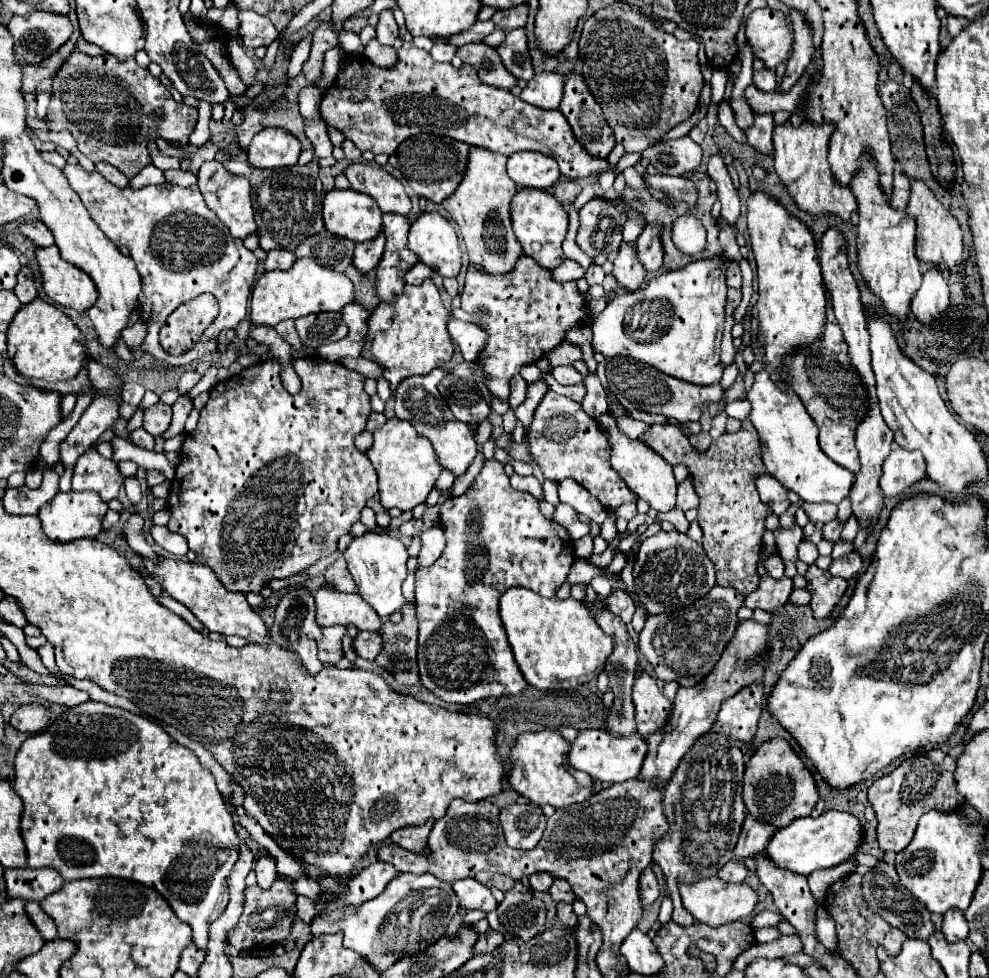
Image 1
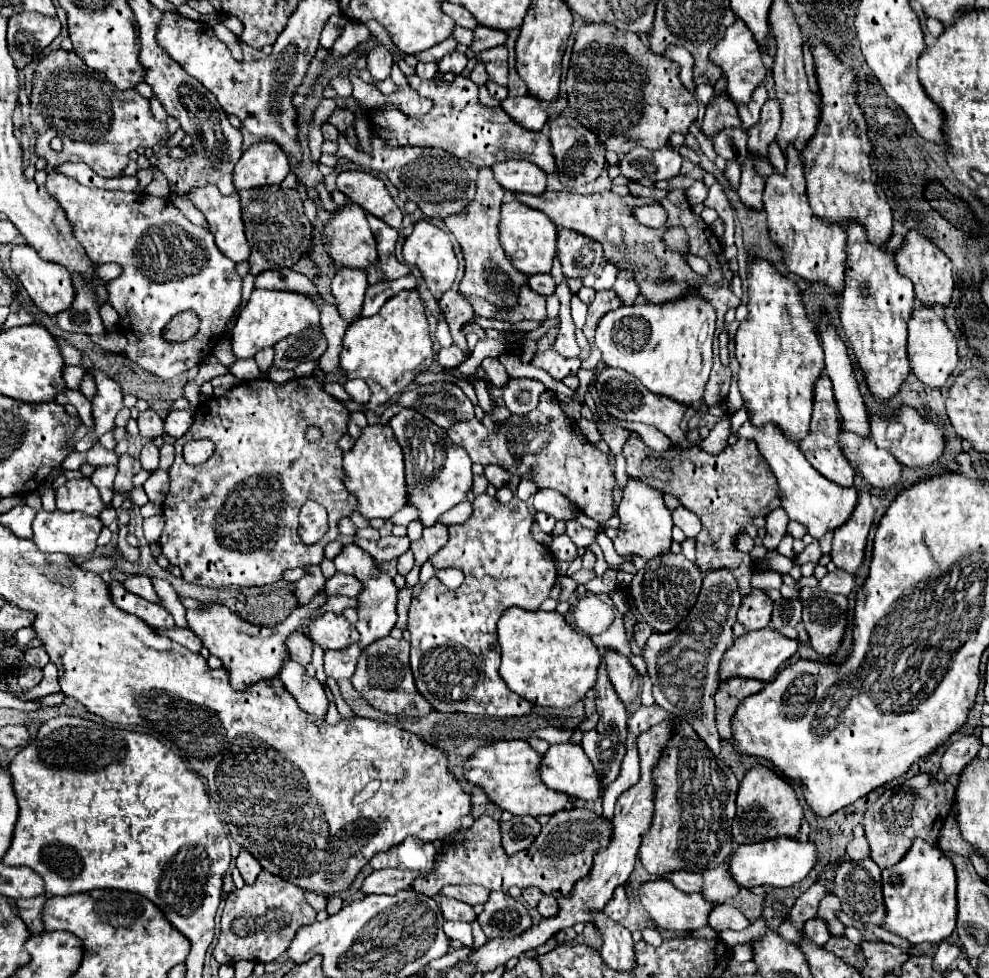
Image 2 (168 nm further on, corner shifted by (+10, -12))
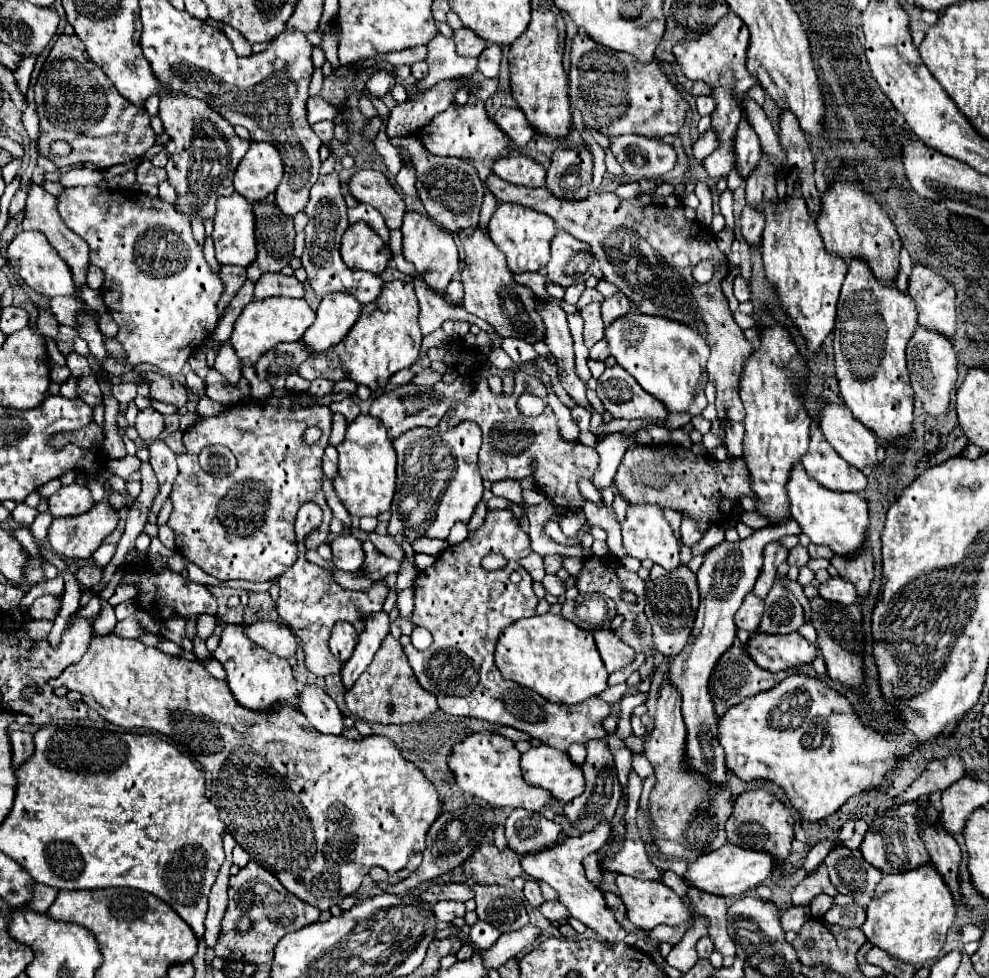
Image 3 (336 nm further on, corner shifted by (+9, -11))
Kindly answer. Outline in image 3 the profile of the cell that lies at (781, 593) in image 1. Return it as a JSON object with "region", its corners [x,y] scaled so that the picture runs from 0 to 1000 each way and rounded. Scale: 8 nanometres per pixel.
{"region":[[[755,606],[751,619],[743,627],[743,637],[745,637],[747,643],[753,643],[753,645],[761,647],[763,641],[767,641],[769,629],[771,629],[771,612],[767,612],[761,606]]]}

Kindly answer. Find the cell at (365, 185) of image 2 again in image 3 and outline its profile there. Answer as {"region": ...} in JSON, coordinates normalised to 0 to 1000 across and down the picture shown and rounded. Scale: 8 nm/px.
{"region":[[[377,173],[361,175],[353,183],[353,195],[361,206],[377,210],[389,222],[393,234],[405,232],[410,220],[410,208],[385,175]]]}

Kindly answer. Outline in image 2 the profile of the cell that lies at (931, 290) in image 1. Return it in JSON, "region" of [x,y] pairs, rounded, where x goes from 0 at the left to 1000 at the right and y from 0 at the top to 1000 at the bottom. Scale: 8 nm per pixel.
{"region":[[[926,311],[924,321],[918,329],[918,368],[920,368],[920,378],[926,382],[926,387],[942,397],[957,395],[961,382],[969,372],[965,342],[957,333],[957,329],[946,323],[942,315],[932,315],[932,311]]]}

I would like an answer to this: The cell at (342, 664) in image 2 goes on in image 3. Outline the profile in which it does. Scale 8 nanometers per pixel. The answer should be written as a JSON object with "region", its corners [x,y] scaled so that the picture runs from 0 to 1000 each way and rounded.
{"region":[[[308,514],[302,525],[300,525],[300,533],[298,533],[298,545],[300,545],[300,559],[302,559],[302,572],[282,590],[282,598],[284,598],[284,606],[282,606],[282,612],[280,612],[280,627],[286,631],[286,635],[298,645],[298,649],[304,653],[304,664],[308,666],[308,682],[319,688],[321,692],[333,692],[333,690],[343,690],[343,686],[347,684],[347,678],[343,678],[343,674],[339,674],[339,670],[335,670],[333,666],[333,649],[331,649],[331,642],[337,642],[341,635],[351,635],[357,638],[361,634],[366,634],[371,631],[367,631],[365,627],[379,627],[379,625],[385,625],[387,623],[387,617],[389,617],[389,610],[393,606],[393,600],[387,596],[381,596],[379,600],[375,600],[373,604],[353,604],[353,602],[347,602],[335,586],[331,586],[329,582],[316,578],[310,574],[310,561],[308,561],[308,549],[316,543],[323,541],[323,535],[327,533],[327,522],[321,514]]]}

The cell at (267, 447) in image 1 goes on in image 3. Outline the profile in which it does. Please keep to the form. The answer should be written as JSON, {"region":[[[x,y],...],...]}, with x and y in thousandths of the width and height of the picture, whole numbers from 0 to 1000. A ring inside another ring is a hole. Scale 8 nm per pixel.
{"region":[[[288,400],[286,406],[272,406],[268,410],[250,410],[250,412],[238,412],[232,414],[223,424],[217,426],[203,426],[195,437],[191,437],[185,443],[185,455],[187,461],[179,463],[179,475],[181,486],[175,494],[175,502],[171,506],[175,514],[175,525],[171,529],[171,539],[177,545],[177,559],[179,563],[195,574],[199,580],[203,580],[209,588],[217,590],[221,596],[230,594],[250,594],[250,596],[262,596],[272,594],[274,590],[286,588],[298,572],[300,572],[300,557],[298,557],[298,527],[302,518],[310,512],[319,512],[329,529],[321,545],[312,547],[312,561],[321,561],[325,555],[333,549],[333,535],[337,531],[335,520],[329,512],[327,504],[327,482],[325,482],[325,467],[329,457],[333,455],[333,443],[335,443],[335,428],[337,422],[329,414],[321,414],[314,410],[314,414],[306,416],[304,408],[308,402],[302,400]],[[314,435],[321,435],[327,445],[323,453],[308,455],[306,453],[306,441]],[[211,455],[230,455],[238,469],[240,480],[225,492],[219,492],[215,486],[207,484],[201,475],[201,463],[203,459]]]}

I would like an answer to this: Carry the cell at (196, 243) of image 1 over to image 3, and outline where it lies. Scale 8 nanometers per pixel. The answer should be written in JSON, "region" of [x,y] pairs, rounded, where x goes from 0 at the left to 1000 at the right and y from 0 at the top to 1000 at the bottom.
{"region":[[[64,191],[58,199],[60,220],[64,228],[84,242],[90,251],[92,271],[106,277],[106,289],[102,293],[106,312],[114,322],[120,340],[118,349],[128,359],[128,373],[120,373],[112,365],[106,367],[106,377],[114,383],[124,383],[130,375],[151,371],[167,383],[179,383],[195,359],[203,357],[213,345],[221,328],[221,306],[228,296],[219,277],[211,273],[205,263],[205,253],[193,238],[189,220],[177,216],[175,210],[165,203],[149,201],[145,195],[134,193],[102,193],[102,191]]]}

